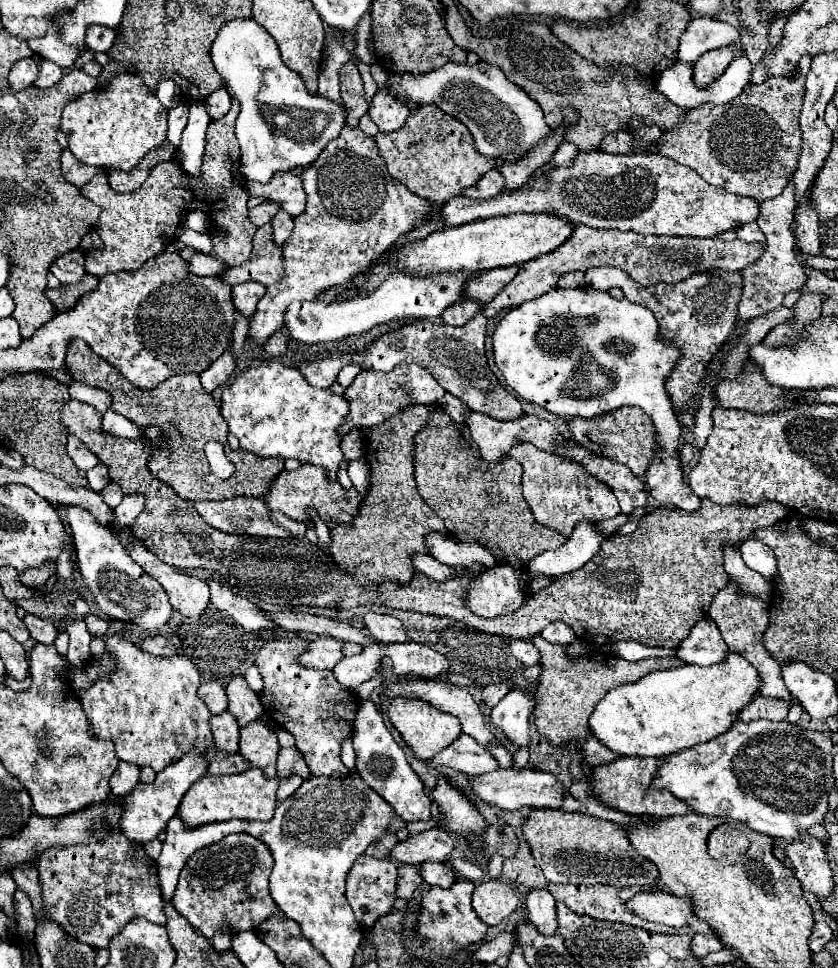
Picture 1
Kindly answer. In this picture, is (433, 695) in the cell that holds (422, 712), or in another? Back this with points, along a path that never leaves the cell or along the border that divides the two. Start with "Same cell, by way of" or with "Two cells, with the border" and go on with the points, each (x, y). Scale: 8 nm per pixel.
Two cells, with the border (393, 700), (396, 697), (422, 700), (424, 703), (433, 705), (436, 709), (441, 710), (442, 713), (457, 717), (460, 720), (461, 726)

